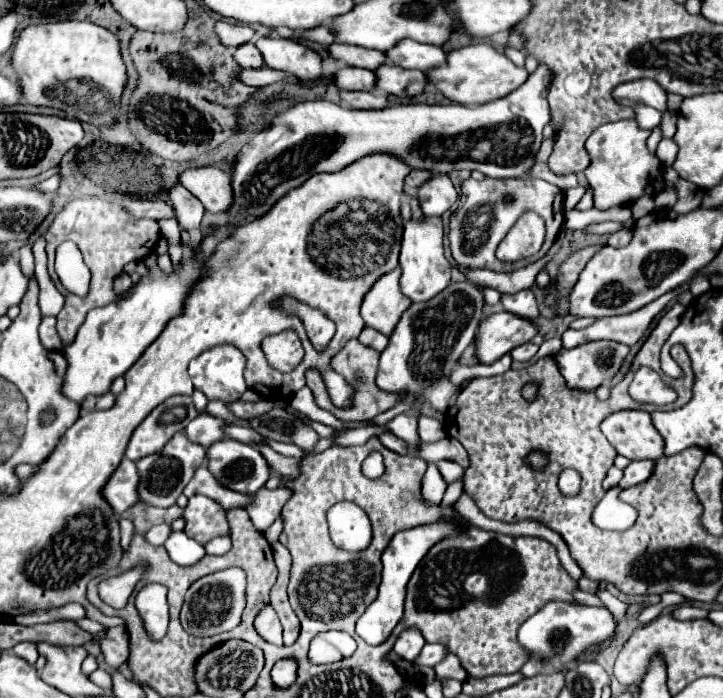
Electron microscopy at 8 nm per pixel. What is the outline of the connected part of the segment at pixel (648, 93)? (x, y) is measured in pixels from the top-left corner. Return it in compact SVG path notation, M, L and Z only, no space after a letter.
M632 80L626 84L618 84L612 92L614 100L618 100L618 104L628 106L628 104L636 104L636 102L644 102L660 112L666 112L666 92L664 88L654 82L654 80Z

